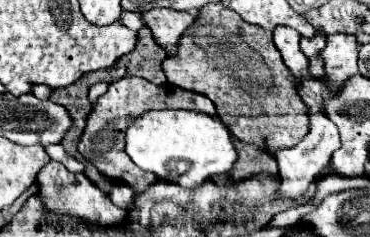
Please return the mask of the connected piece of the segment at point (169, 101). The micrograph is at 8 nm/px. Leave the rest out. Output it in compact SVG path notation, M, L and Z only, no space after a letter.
M123 77L119 81L113 81L109 91L95 101L95 105L87 117L87 125L83 129L77 149L105 177L109 177L115 183L123 181L125 185L135 189L135 193L143 193L145 189L149 189L153 183L157 183L157 177L153 173L141 171L129 159L129 155L125 155L125 127L135 117L139 117L141 113L145 113L149 109L193 109L193 111L201 111L207 115L217 115L215 105L205 95L199 95L199 93L181 91L173 85L153 85L141 77Z

